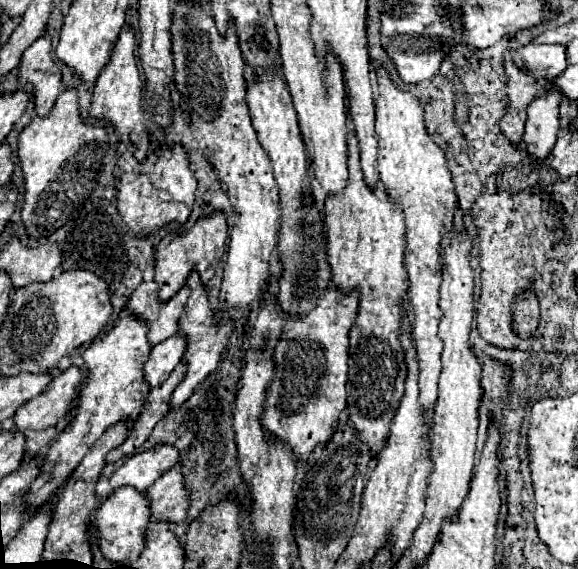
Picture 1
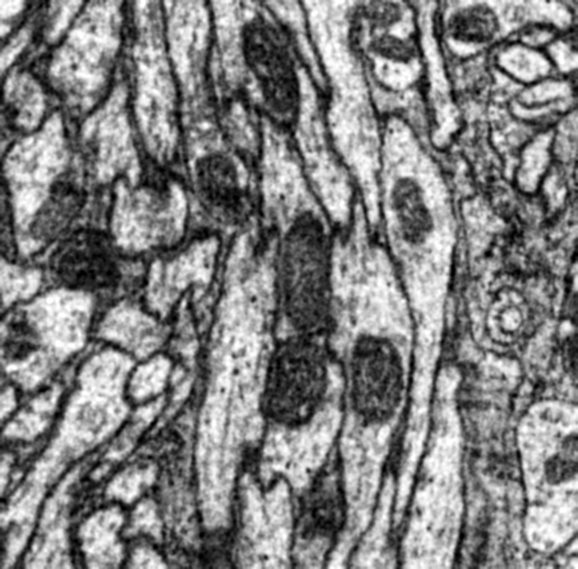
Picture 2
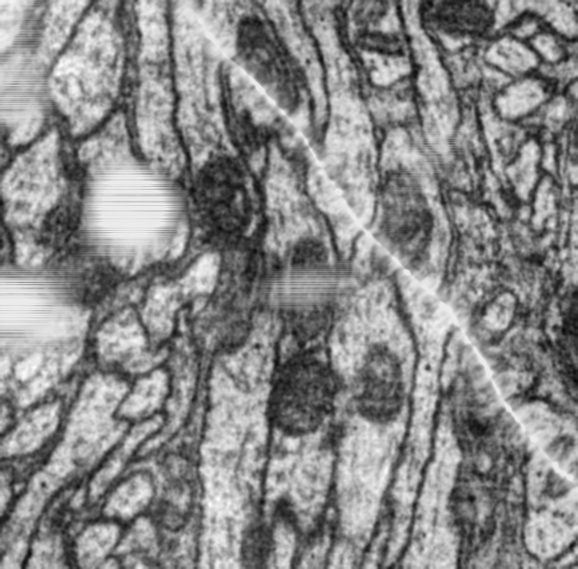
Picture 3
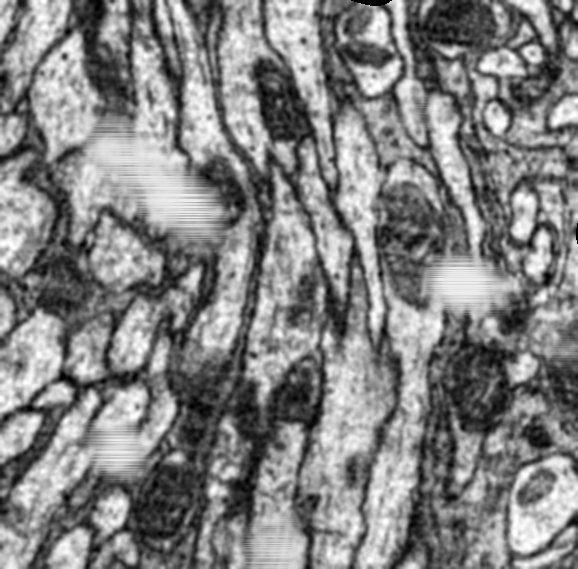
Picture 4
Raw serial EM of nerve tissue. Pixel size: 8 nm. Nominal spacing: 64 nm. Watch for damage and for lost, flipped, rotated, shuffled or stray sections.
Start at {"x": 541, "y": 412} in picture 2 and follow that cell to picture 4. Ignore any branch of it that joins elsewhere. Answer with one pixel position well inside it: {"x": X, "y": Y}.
{"x": 546, "y": 496}

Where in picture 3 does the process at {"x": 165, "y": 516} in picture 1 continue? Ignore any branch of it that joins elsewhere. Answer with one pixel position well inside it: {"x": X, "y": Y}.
{"x": 143, "y": 535}

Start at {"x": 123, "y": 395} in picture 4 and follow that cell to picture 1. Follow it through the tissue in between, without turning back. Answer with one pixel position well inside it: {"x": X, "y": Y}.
{"x": 165, "y": 358}

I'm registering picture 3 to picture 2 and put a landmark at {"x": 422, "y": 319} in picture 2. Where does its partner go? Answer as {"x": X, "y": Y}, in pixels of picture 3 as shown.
{"x": 428, "y": 326}

